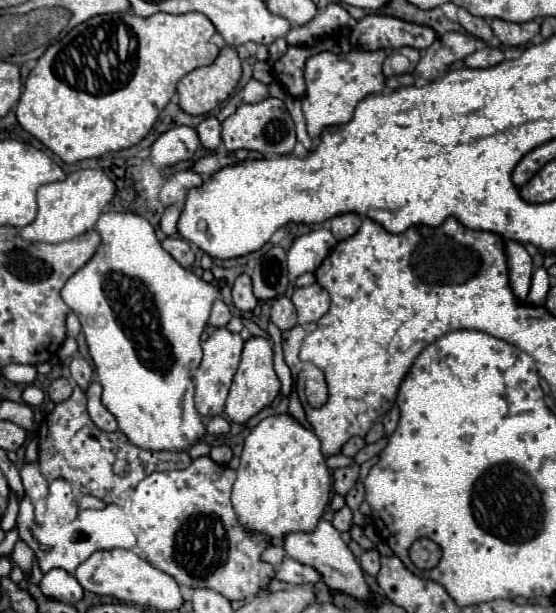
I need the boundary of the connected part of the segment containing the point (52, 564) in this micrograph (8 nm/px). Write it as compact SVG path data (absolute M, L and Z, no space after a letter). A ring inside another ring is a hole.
M25 496L21 500L21 508L19 508L19 516L17 516L17 530L19 530L19 538L23 542L27 542L27 546L33 550L39 568L43 574L47 574L53 568L61 568L69 574L75 572L75 568L85 562L95 550L111 550L111 548L125 548L125 550L133 550L137 546L137 538L133 534L133 530L129 528L127 516L123 512L123 508L109 504L103 510L81 510L77 520L73 520L71 524L59 524L59 526L45 526L45 524L37 524L35 522L35 514L33 514L33 504L31 500ZM35 538L47 546L51 546L53 550L49 554L43 554L37 544Z

